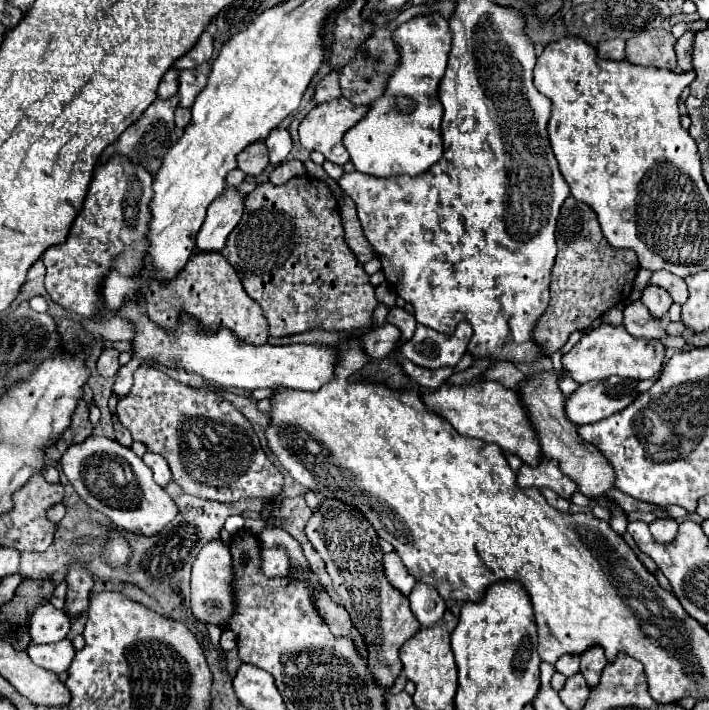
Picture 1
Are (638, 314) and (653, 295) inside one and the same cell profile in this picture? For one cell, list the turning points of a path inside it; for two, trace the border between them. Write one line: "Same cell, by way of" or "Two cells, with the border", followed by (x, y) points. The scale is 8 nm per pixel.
Two cells, with the border (641, 300), (642, 303), (644, 303), (644, 305), (648, 308), (648, 311), (650, 312), (650, 315), (652, 315), (652, 317), (664, 321)

